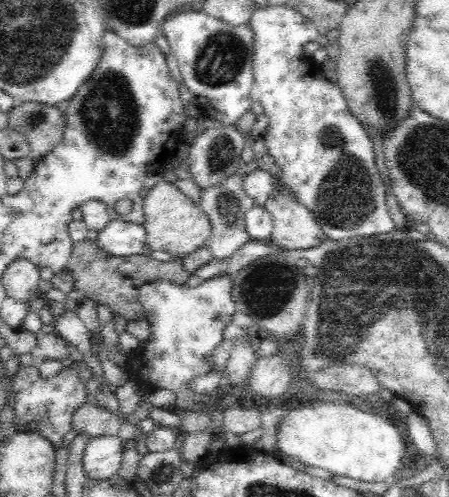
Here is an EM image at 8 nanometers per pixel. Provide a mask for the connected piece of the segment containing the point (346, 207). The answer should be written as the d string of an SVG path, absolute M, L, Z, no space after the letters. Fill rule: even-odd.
M272 5L265 6L264 8L254 9L252 16L248 22L252 33L254 33L254 54L253 54L253 78L255 82L255 99L257 99L262 107L264 107L264 116L268 120L268 132L264 136L263 140L268 149L268 155L276 161L276 165L280 167L280 174L278 176L272 176L265 170L251 171L247 173L243 180L243 189L248 194L248 197L252 198L256 206L265 207L268 198L272 196L272 193L279 191L282 187L288 187L296 199L308 208L309 212L314 214L316 221L320 225L322 232L329 238L330 241L341 241L351 239L352 237L367 237L380 234L388 234L397 230L394 226L394 222L390 216L388 206L386 206L386 186L384 180L380 177L380 172L376 167L376 161L374 158L374 148L372 140L370 140L367 131L364 130L363 125L356 119L347 106L347 101L344 99L341 89L336 83L329 82L325 76L320 72L319 66L315 62L304 54L302 47L307 42L316 41L319 36L318 29L312 24L311 20L308 20L302 13L296 11L295 8L288 7L288 5Z

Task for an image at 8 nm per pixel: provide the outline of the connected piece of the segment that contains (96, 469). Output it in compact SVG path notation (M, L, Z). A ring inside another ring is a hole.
M118 435L91 437L82 458L86 478L101 481L118 476L124 448L125 442Z

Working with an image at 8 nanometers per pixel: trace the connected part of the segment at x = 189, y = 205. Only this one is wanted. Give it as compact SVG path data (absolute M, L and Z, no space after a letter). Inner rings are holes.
M160 180L143 198L145 245L150 250L167 252L173 258L183 259L188 253L207 245L211 233L208 216L188 196L180 191L174 183Z

